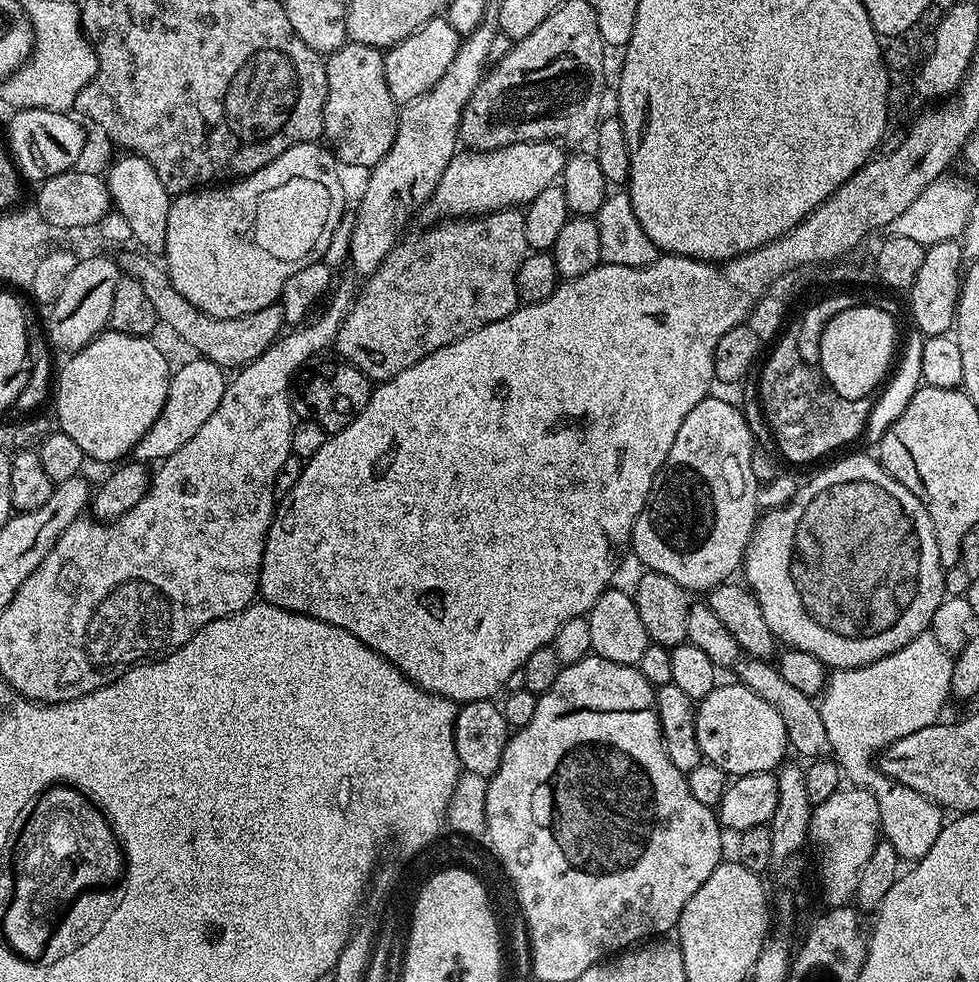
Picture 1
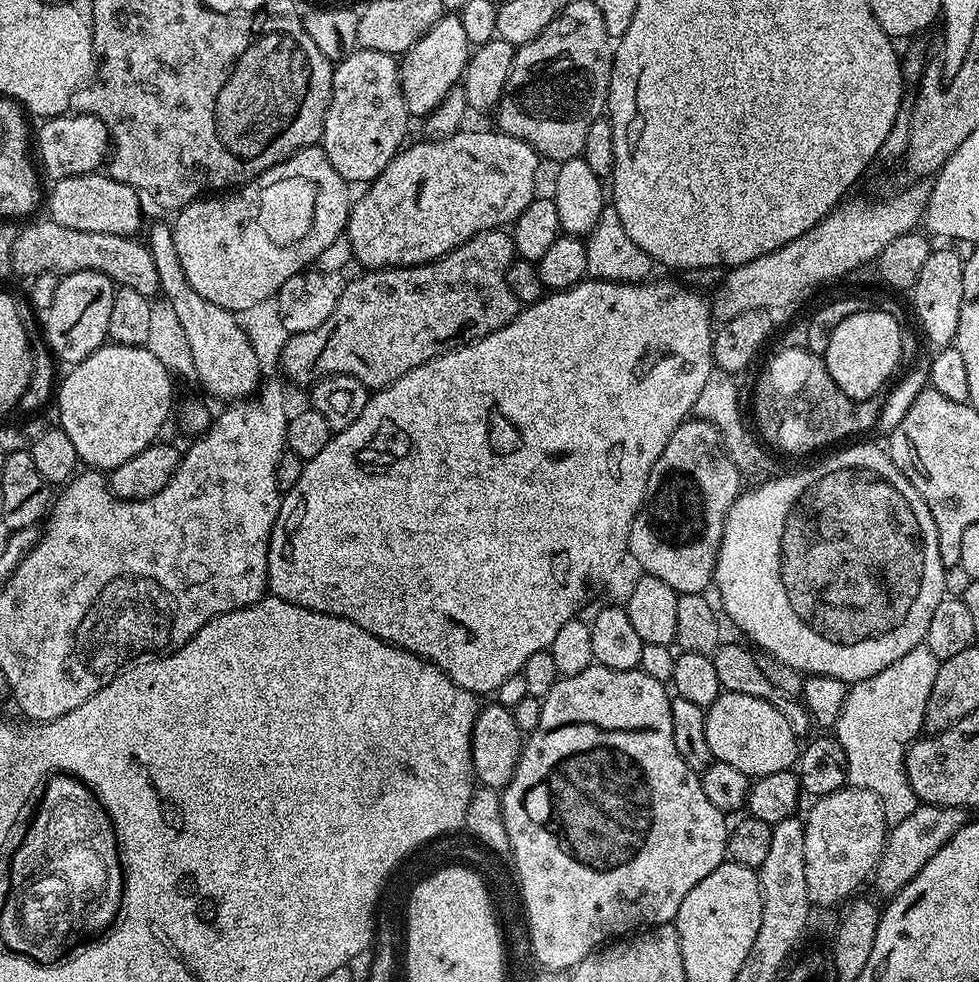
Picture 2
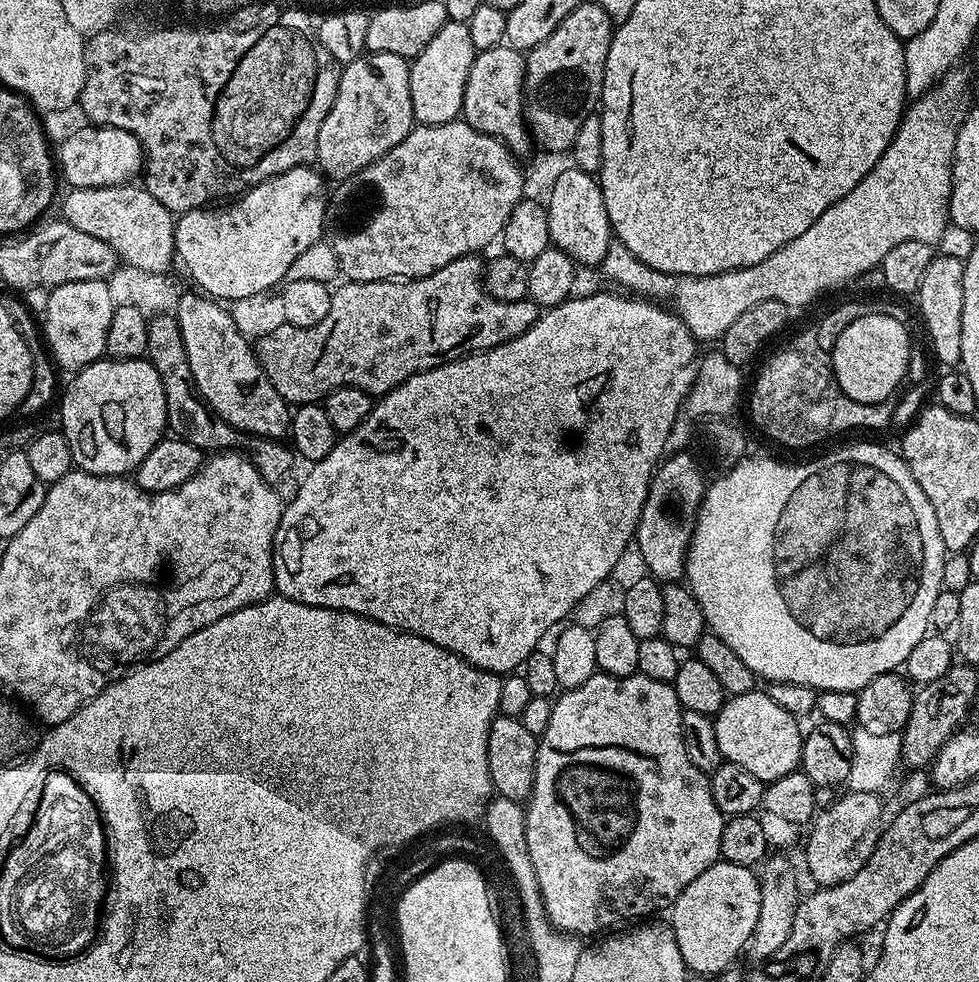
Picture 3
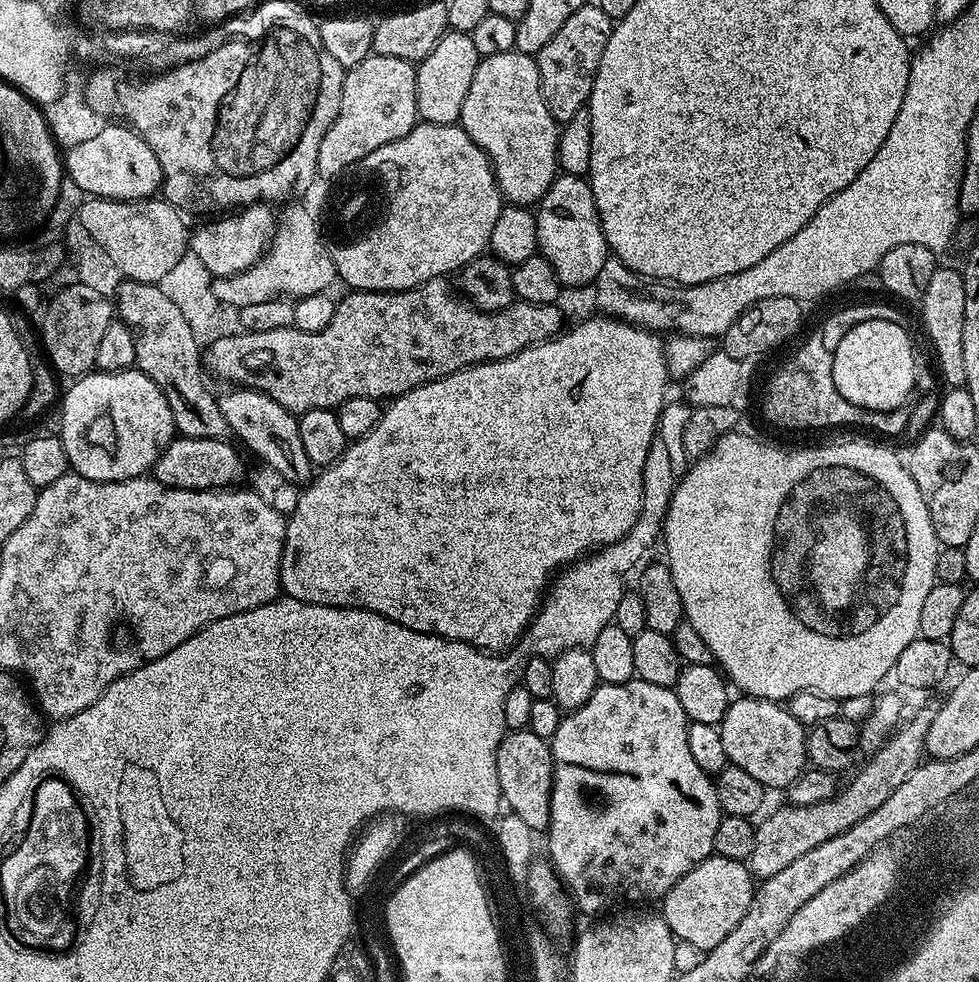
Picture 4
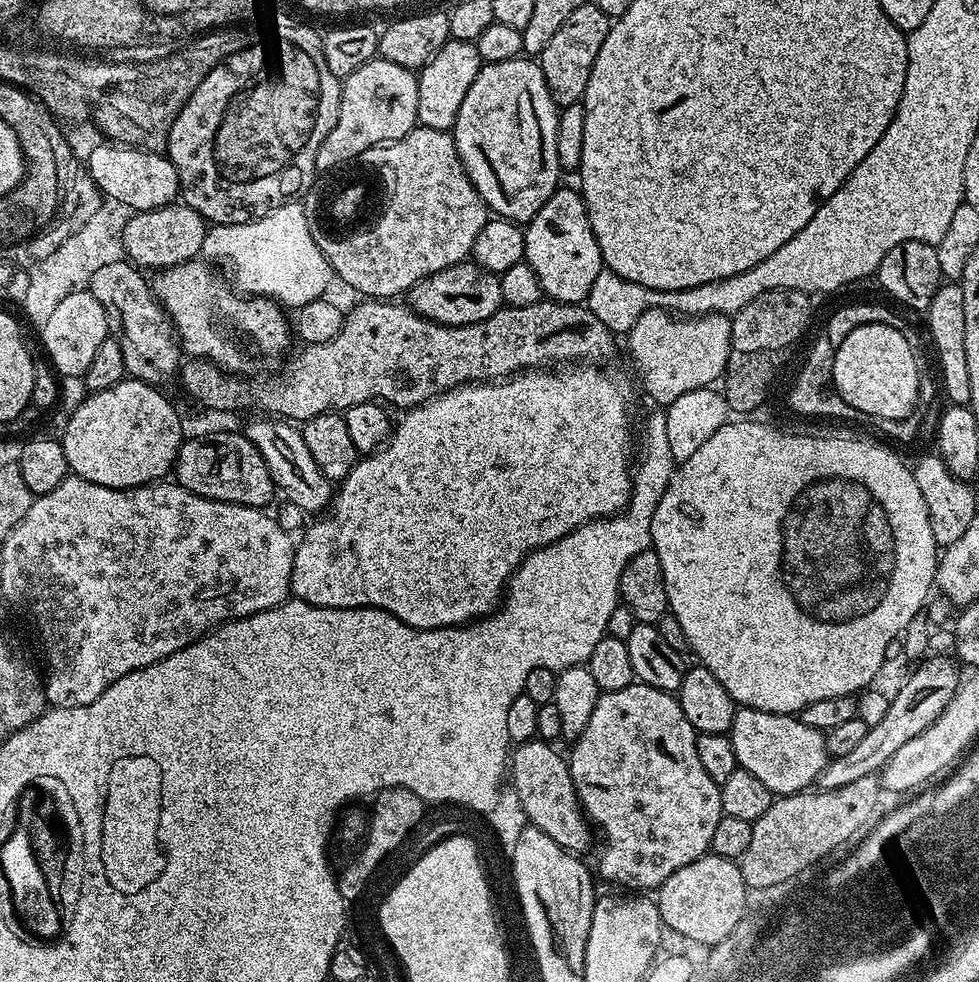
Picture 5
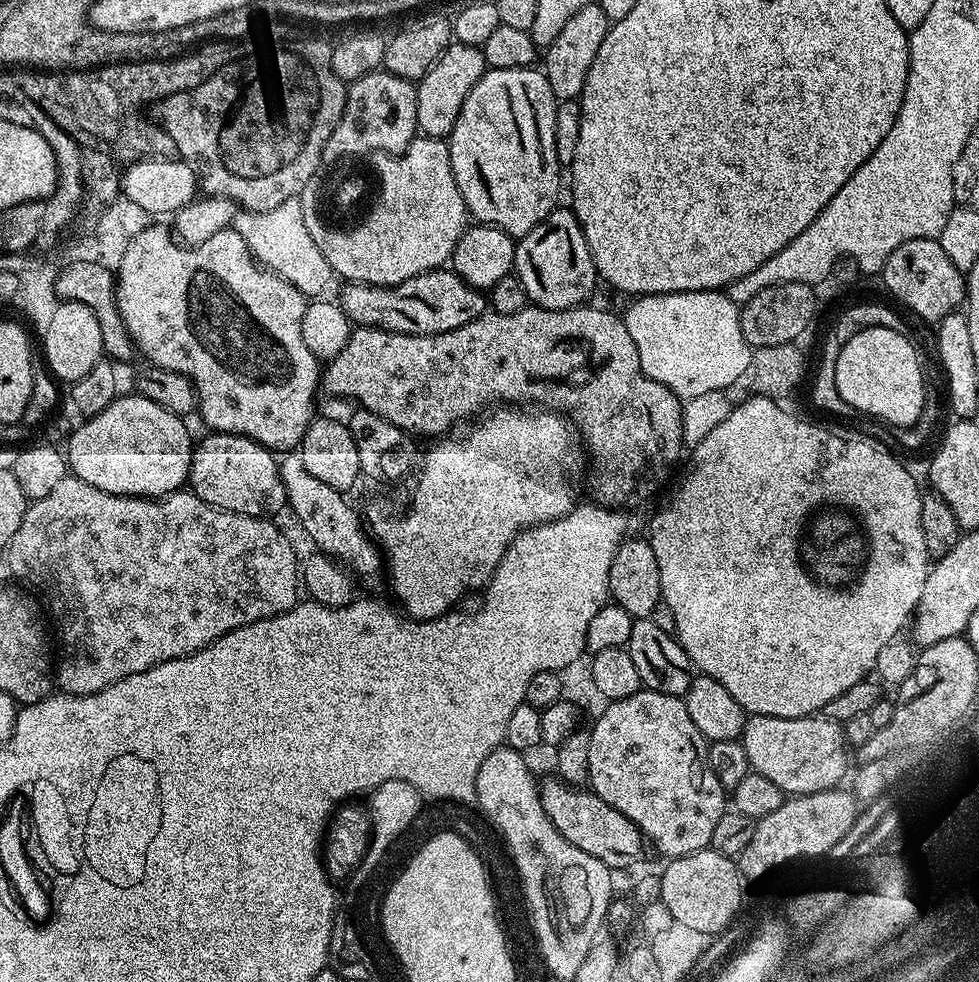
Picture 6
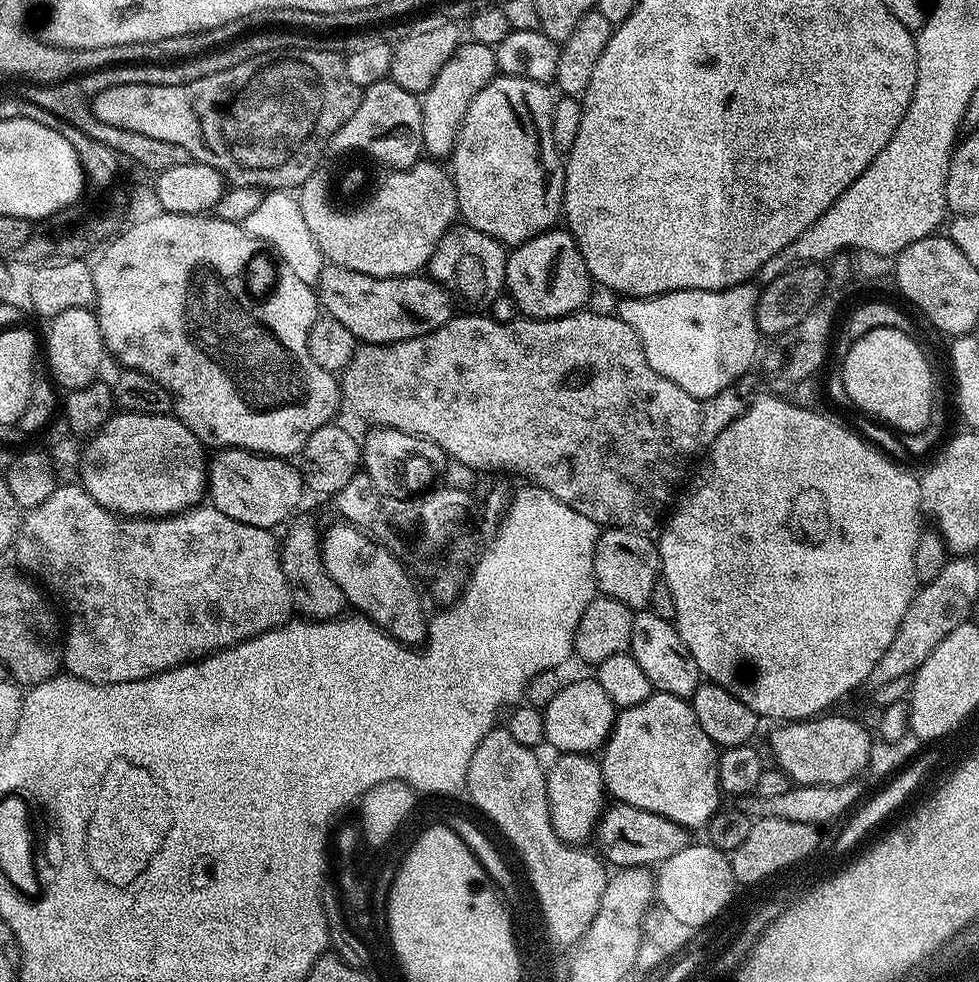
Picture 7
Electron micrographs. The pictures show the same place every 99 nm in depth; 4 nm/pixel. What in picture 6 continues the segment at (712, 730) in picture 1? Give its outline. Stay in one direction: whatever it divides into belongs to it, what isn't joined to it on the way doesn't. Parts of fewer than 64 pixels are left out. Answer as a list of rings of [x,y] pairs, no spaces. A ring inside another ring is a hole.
[[[820,714],[802,718],[749,715],[744,721],[742,743],[748,755],[749,769],[770,778],[774,786],[792,796],[809,796],[815,792],[826,792],[829,788],[837,787],[841,783],[844,771],[848,768],[848,756],[850,760],[850,748],[844,739],[843,727]]]

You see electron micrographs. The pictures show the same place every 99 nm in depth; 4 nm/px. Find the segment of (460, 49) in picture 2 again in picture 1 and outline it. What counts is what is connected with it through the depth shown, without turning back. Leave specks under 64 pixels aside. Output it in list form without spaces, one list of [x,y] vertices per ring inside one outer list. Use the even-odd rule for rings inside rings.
[[[436,15],[426,26],[422,26],[410,38],[398,42],[393,48],[384,52],[384,69],[386,70],[386,86],[390,86],[390,94],[397,105],[403,106],[414,102],[422,94],[426,94],[446,74],[450,62],[454,62],[454,54],[458,54],[460,35],[450,26],[443,15]]]

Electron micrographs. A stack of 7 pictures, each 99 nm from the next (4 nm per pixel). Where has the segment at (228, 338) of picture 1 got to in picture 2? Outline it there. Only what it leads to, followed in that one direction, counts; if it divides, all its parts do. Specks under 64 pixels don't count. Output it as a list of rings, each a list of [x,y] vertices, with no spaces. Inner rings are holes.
[[[43,218],[37,224],[28,224],[16,233],[16,241],[12,247],[10,265],[20,276],[31,278],[43,272],[54,272],[63,278],[71,272],[94,270],[98,274],[106,274],[112,283],[130,290],[138,290],[138,294],[149,298],[160,292],[158,270],[154,270],[154,258],[150,254],[147,243],[138,242],[133,236],[119,236],[110,233],[90,233],[88,230],[74,230],[60,226],[58,222]]]

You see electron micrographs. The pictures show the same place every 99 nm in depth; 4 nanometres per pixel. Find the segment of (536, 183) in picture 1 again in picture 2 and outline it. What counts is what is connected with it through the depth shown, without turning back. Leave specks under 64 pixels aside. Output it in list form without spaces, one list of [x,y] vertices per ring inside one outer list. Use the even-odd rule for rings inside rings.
[[[499,130],[464,131],[401,147],[380,177],[363,189],[364,197],[351,205],[346,235],[355,263],[360,263],[361,269],[412,268],[415,264],[441,260],[446,253],[486,230],[510,226],[530,206],[538,192],[536,171],[542,165],[538,153],[526,142]]]

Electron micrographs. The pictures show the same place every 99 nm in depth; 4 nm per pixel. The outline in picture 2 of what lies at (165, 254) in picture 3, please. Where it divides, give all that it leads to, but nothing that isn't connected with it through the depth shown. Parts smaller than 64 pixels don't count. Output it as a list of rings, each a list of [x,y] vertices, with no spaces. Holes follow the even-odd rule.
[[[95,172],[95,173],[88,173],[86,175],[74,175],[74,176],[64,176],[62,179],[55,181],[53,183],[54,187],[51,192],[50,196],[46,198],[46,204],[48,200],[48,216],[49,219],[58,222],[60,226],[67,226],[70,229],[74,230],[88,230],[90,233],[110,233],[110,234],[118,234],[119,236],[133,236],[139,233],[139,228],[142,224],[142,214],[140,212],[140,200],[142,201],[141,195],[136,191],[135,188],[130,187],[126,183],[120,183],[116,179],[112,178],[111,176],[102,173],[102,172]]]

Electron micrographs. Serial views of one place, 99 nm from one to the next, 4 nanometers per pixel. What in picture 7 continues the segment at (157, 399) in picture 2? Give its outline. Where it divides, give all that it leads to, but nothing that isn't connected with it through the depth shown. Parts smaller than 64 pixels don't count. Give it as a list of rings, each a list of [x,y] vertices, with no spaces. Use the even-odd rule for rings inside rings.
[[[117,411],[87,444],[78,480],[90,498],[106,510],[119,516],[174,516],[197,507],[205,499],[208,486],[205,445],[175,415]]]

